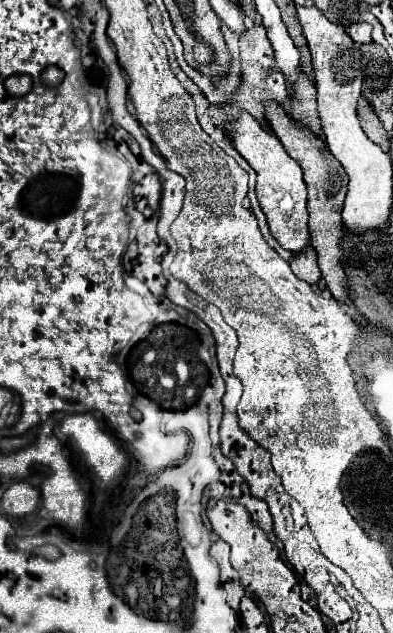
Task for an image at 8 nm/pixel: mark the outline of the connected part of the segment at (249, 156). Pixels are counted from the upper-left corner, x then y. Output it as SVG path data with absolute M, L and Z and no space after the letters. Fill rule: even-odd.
M241 113L241 117L229 129L233 133L233 145L241 153L241 157L255 169L257 173L257 201L267 217L271 235L279 241L279 245L291 253L303 253L309 247L309 211L307 211L307 185L303 181L301 167L287 155L281 141L263 129L249 113Z

